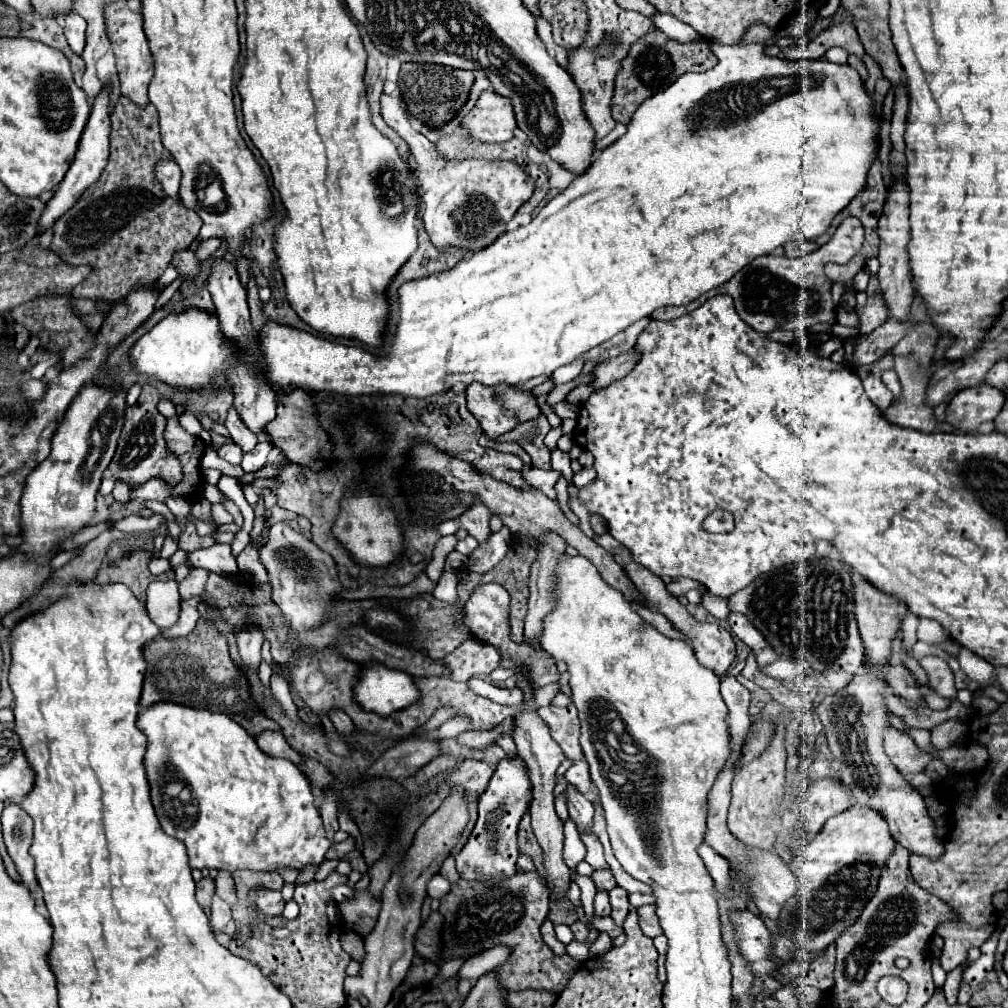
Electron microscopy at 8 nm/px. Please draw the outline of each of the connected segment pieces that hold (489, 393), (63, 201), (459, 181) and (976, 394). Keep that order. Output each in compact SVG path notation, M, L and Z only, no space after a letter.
M471 382L465 390L467 394L467 408L469 412L477 418L477 422L481 424L485 436L489 440L497 440L501 434L511 432L513 428L517 428L521 422L533 420L541 414L539 406L537 406L537 398L533 396L531 390L521 390L517 386L509 386L509 384L497 384L497 386L481 386L479 382Z
M103 88L103 92L97 96L95 100L95 106L93 106L93 112L91 112L91 118L85 126L85 132L81 136L81 142L79 142L79 148L77 148L77 154L75 154L75 160L69 168L69 172L65 174L63 182L59 184L59 188L55 190L55 194L51 196L51 200L47 202L37 226L39 226L39 234L45 234L47 230L53 228L53 224L79 200L79 196L85 192L87 186L91 186L93 182L97 182L97 178L101 176L101 172L105 170L105 164L107 164L107 158L109 158L109 90Z
M381 96L381 116L383 120L407 142L409 152L415 160L413 176L419 182L423 226L441 252L451 248L465 248L477 252L493 244L499 234L507 230L507 222L517 214L517 210L533 196L533 180L523 172L521 166L507 160L449 160L441 156L435 146L411 126L411 120L395 96Z
M989 384L961 390L947 408L947 422L961 432L975 432L983 422L995 420L1005 404L1005 394Z

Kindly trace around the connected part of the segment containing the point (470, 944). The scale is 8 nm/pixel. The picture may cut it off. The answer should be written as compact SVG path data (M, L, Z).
M517 872L513 878L499 882L497 886L485 886L479 882L467 882L467 880L459 880L449 894L445 894L439 902L439 912L445 914L445 928L443 928L443 960L451 960L451 958L471 958L473 954L483 952L483 948L493 948L497 944L507 944L513 948L509 960L499 966L499 978L501 984L505 988L509 988L511 992L519 992L525 988L545 988L545 990L553 990L553 992L561 992L565 988L565 984L569 982L569 978L577 972L579 962L573 960L571 956L555 956L551 952L551 948L543 942L541 938L541 924L547 918L549 912L549 890L545 896L545 884L541 880L541 876L537 872Z

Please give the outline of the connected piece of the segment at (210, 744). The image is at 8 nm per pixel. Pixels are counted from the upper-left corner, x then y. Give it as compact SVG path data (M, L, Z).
M161 702L139 714L137 728L147 736L143 764L155 814L163 832L185 844L191 868L273 872L281 868L301 870L309 864L323 862L331 842L325 838L321 814L307 776L293 762L261 752L255 738L227 714Z

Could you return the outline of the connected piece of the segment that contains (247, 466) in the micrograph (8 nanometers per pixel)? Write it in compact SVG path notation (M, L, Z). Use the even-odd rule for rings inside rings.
M261 440L251 452L243 454L243 462L241 462L241 468L245 472L259 472L263 466L267 466L267 456L271 452L271 442L267 440Z

